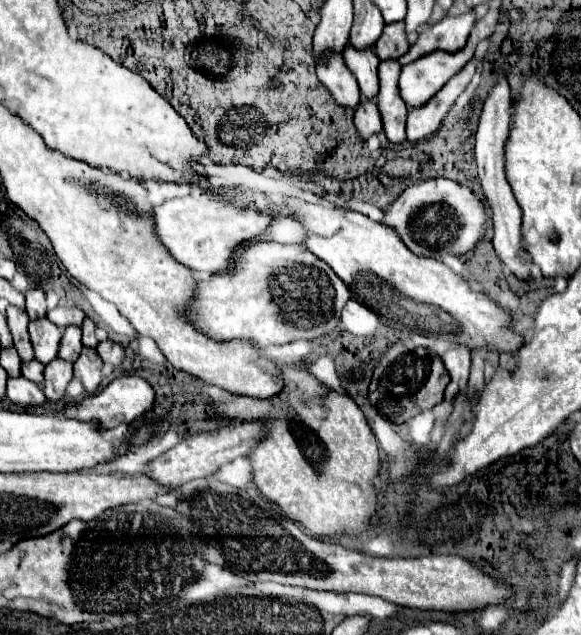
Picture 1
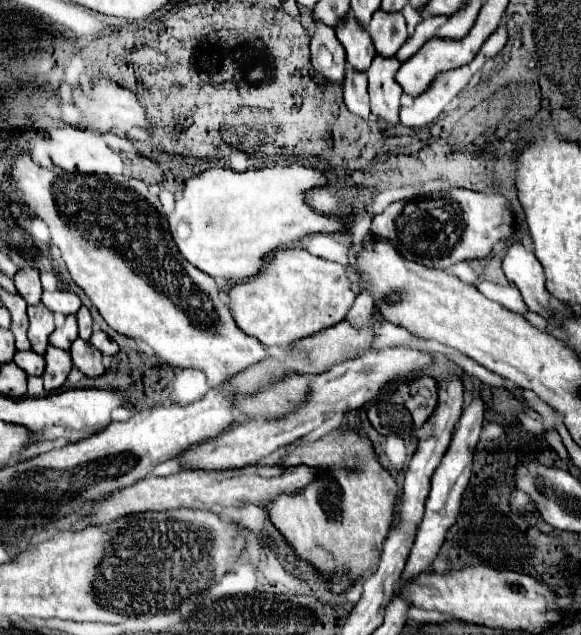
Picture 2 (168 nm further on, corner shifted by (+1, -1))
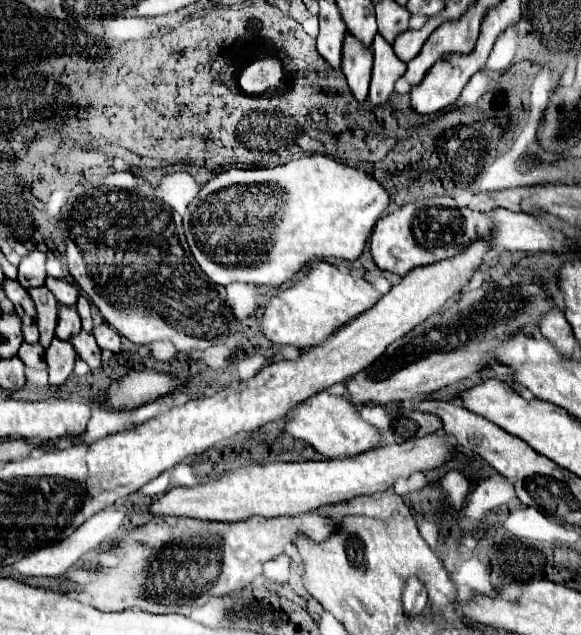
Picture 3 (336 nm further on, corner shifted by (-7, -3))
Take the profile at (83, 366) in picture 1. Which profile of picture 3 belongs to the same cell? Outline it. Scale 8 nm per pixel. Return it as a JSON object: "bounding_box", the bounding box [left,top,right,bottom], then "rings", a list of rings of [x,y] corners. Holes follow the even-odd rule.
{"bounding_box":[71,333,101,369],"rings":[[[75,333],[71,337],[71,343],[77,351],[77,355],[91,367],[91,369],[99,369],[101,367],[101,349],[95,343],[95,337],[91,333]]]}

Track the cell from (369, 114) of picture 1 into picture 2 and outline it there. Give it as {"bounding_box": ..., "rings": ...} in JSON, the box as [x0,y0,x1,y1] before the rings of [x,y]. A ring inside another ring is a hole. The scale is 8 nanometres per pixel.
{"bounding_box":[343,69,371,119],"rings":[[[349,69],[345,83],[343,83],[343,95],[345,95],[345,105],[351,113],[369,119],[371,109],[369,109],[369,91],[367,91],[367,75]]]}

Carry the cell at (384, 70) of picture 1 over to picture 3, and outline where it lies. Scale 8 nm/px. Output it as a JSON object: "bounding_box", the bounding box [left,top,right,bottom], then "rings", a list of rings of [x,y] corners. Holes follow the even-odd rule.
{"bounding_box":[369,35,407,105],"rings":[[[381,35],[373,39],[373,55],[375,67],[369,87],[369,99],[373,101],[373,105],[381,105],[389,101],[395,81],[405,73],[407,65],[393,53],[393,47]]]}

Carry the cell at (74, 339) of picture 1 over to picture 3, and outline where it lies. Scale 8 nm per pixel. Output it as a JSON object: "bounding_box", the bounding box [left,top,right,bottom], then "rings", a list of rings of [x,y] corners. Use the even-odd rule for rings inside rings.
{"bounding_box":[55,303,81,339],"rings":[[[59,303],[59,307],[57,307],[57,329],[55,329],[55,335],[59,339],[69,339],[77,331],[81,331],[79,313],[73,309],[73,305],[61,305]]]}

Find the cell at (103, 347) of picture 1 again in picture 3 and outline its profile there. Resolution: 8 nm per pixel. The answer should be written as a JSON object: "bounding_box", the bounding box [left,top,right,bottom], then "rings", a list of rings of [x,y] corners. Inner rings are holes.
{"bounding_box":[93,323,121,353],"rings":[[[101,323],[97,327],[93,327],[93,337],[97,339],[97,345],[101,349],[109,349],[113,353],[119,353],[119,347],[121,347],[121,339],[117,335],[117,331],[113,331],[109,325]]]}

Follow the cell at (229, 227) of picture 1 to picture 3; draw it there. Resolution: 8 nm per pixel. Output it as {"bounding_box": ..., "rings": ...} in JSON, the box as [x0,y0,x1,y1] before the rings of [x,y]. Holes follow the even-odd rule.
{"bounding_box":[183,155,389,287],"rings":[[[311,155],[277,167],[229,169],[215,173],[199,191],[183,225],[193,257],[213,283],[225,287],[233,281],[241,281],[279,287],[295,279],[301,267],[313,261],[329,257],[345,261],[359,259],[373,225],[389,205],[389,197],[389,191],[363,169],[349,167],[327,155]]]}

